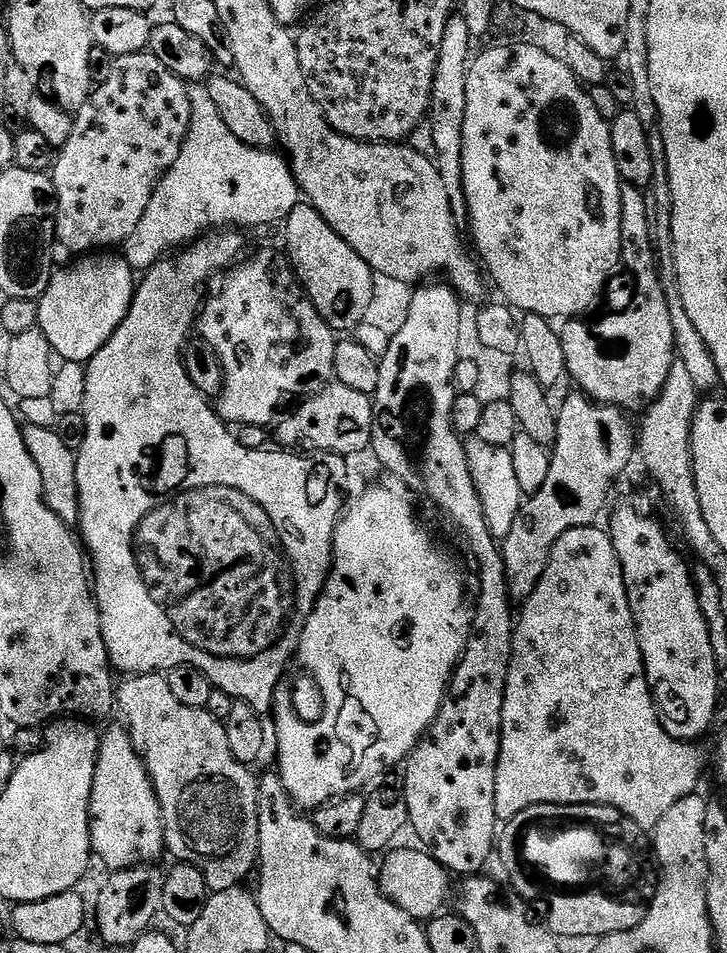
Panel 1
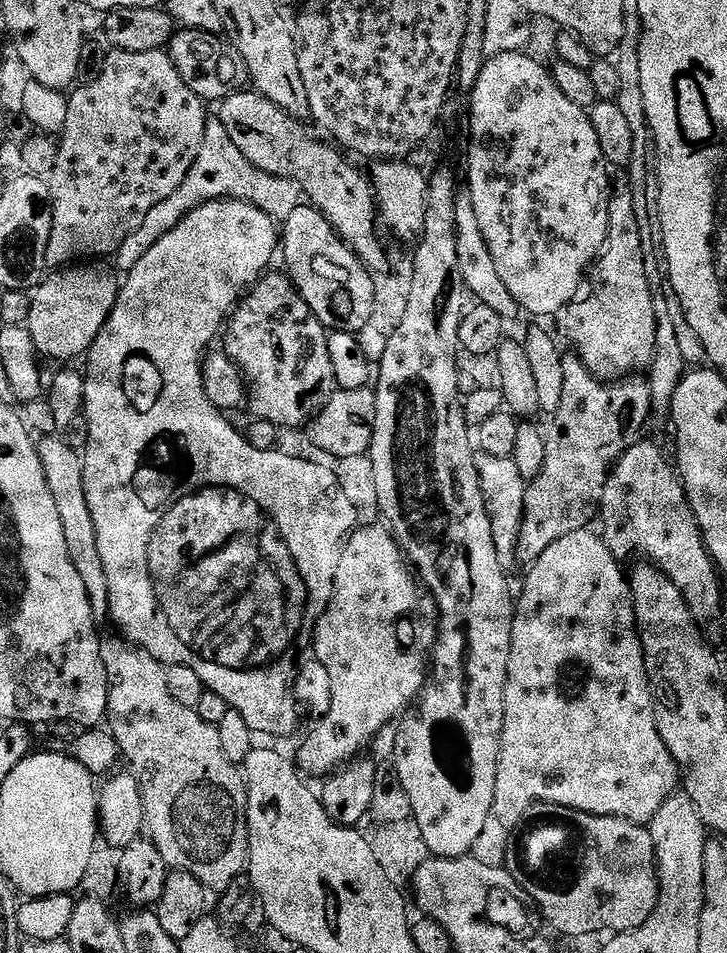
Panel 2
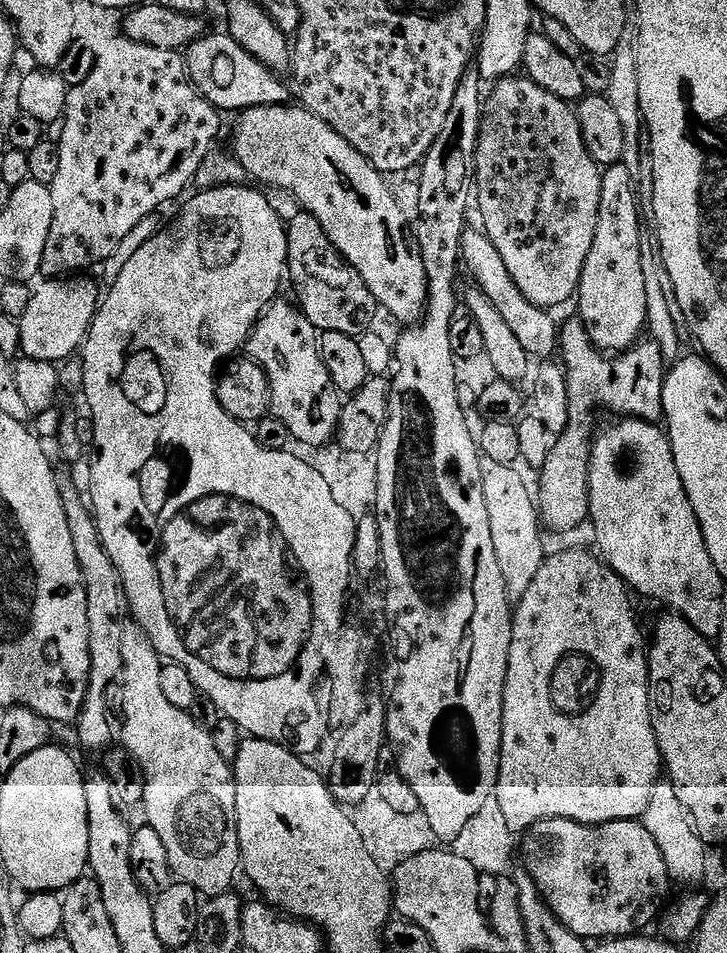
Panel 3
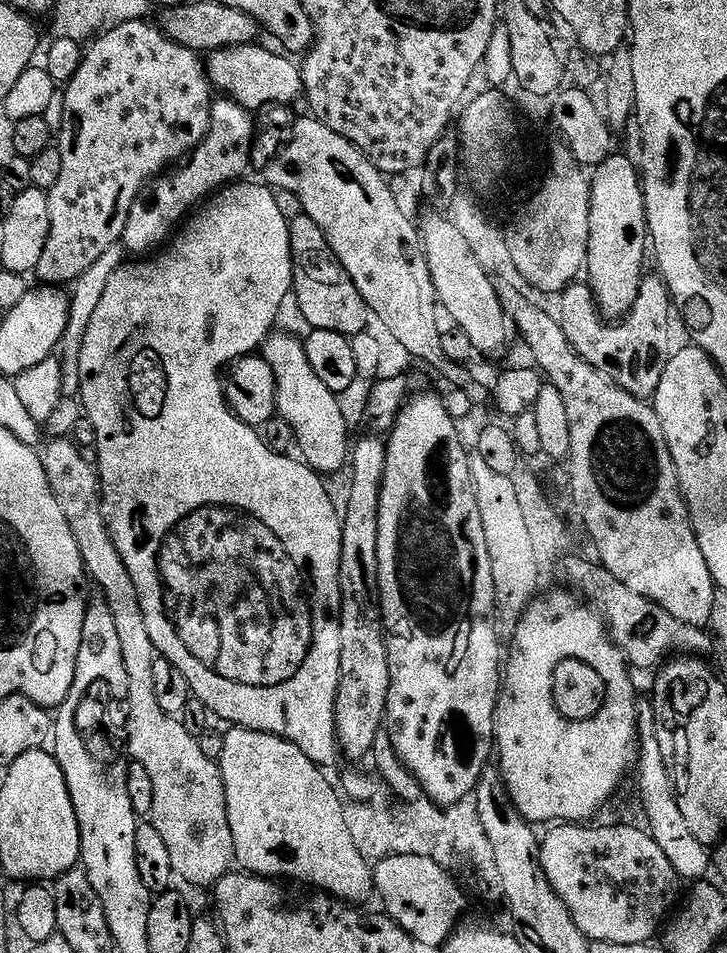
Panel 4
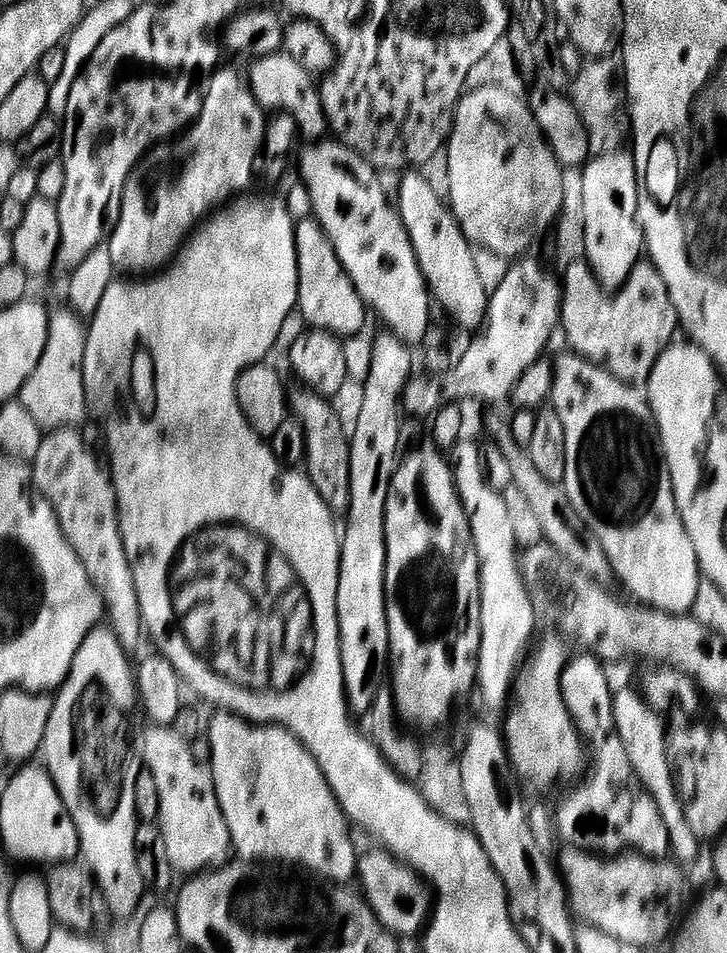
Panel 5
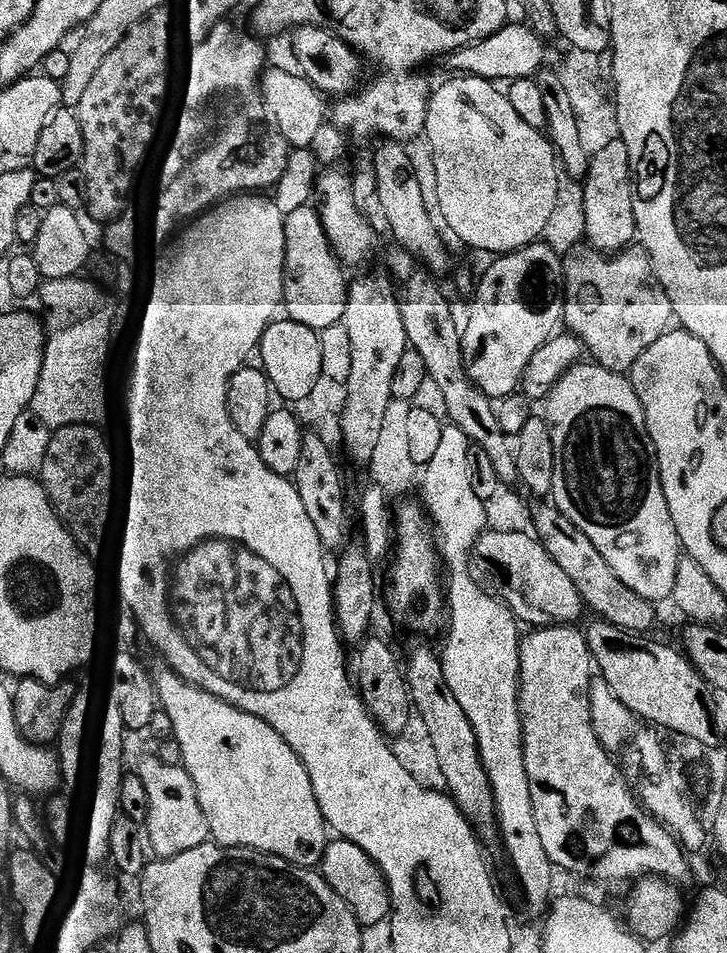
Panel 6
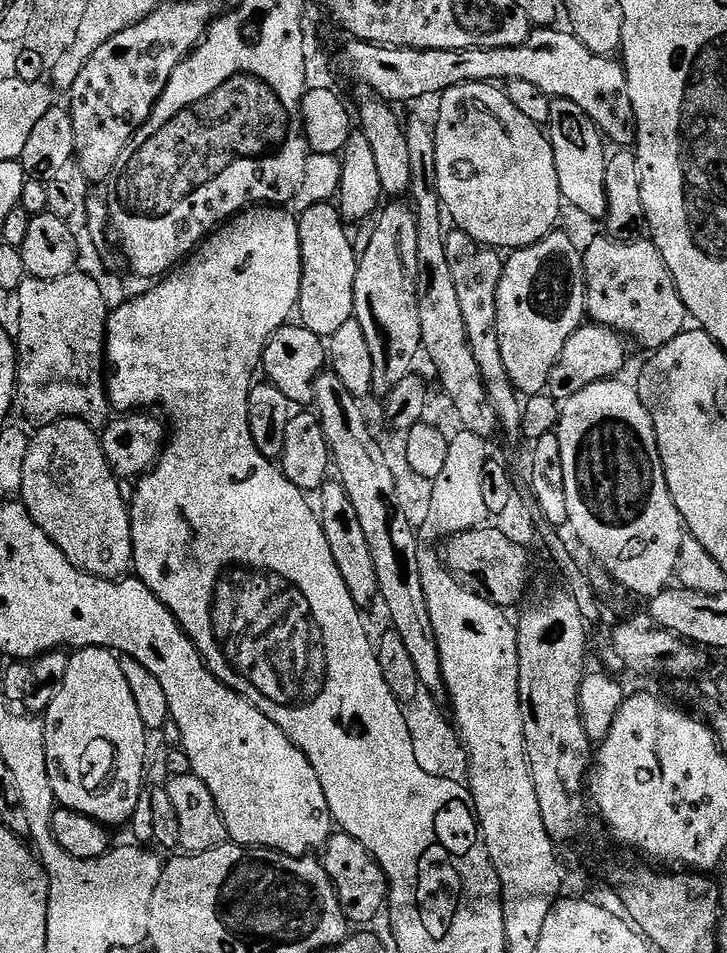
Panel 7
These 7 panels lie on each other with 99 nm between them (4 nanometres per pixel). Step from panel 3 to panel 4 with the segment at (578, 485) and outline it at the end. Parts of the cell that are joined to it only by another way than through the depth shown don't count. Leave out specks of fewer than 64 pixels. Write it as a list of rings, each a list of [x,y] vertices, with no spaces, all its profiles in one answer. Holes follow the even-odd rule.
[[[659,274],[645,275],[640,282],[638,298],[628,315],[619,322],[609,322],[600,315],[600,309],[596,307],[596,299],[592,296],[592,289],[584,282],[573,282],[559,293],[560,312],[558,319],[562,326],[562,334],[566,334],[566,342],[574,346],[574,350],[590,366],[594,366],[606,378],[610,378],[622,390],[626,390],[631,396],[639,400],[651,401],[658,390],[658,382],[662,382],[662,374],[668,365],[670,347],[668,348],[668,323],[674,320],[674,305],[668,295],[668,286],[663,276]]]

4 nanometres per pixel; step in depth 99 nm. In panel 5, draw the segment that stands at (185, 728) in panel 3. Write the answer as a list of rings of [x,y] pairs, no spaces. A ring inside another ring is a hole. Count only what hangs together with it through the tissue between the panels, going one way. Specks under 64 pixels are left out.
[[[59,428],[45,435],[42,446],[38,446],[38,454],[30,461],[32,483],[36,491],[52,504],[64,531],[64,537],[78,554],[82,566],[86,566],[86,574],[90,574],[92,584],[100,591],[106,607],[106,620],[112,633],[118,638],[125,652],[135,654],[140,648],[140,643],[146,640],[142,606],[138,602],[138,586],[134,582],[130,558],[126,554],[126,546],[122,540],[120,503],[116,501],[116,491],[112,485],[109,469],[105,467],[102,460],[100,465],[98,457],[100,456],[95,451],[88,449],[82,442],[82,434],[79,430]],[[152,726],[149,729],[149,732],[145,736],[143,733],[142,736],[144,767],[154,774],[158,784],[158,798],[161,799],[158,823],[162,830],[162,838],[166,838],[166,851],[170,854],[173,869],[177,873],[199,874],[223,865],[233,851],[232,835],[226,826],[222,806],[218,802],[211,771],[194,760],[189,741],[180,737],[172,726]]]

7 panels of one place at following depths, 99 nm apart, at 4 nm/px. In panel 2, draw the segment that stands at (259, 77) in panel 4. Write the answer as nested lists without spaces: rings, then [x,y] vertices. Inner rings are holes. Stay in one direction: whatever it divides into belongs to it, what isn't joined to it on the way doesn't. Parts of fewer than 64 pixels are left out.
[[[179,29],[172,36],[166,51],[186,86],[206,102],[223,101],[225,97],[239,91],[247,83],[248,68],[242,62],[236,48],[223,37],[204,31]]]

